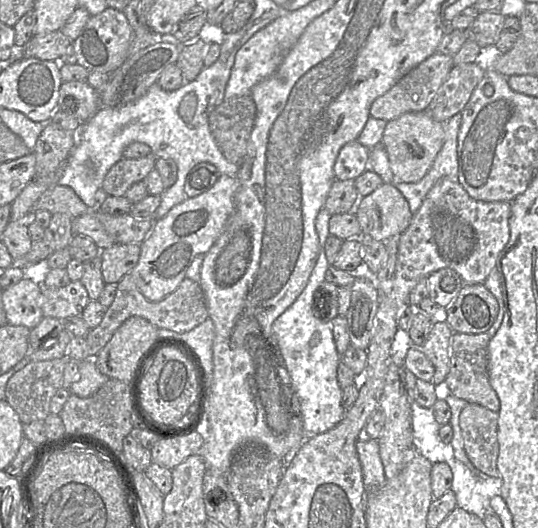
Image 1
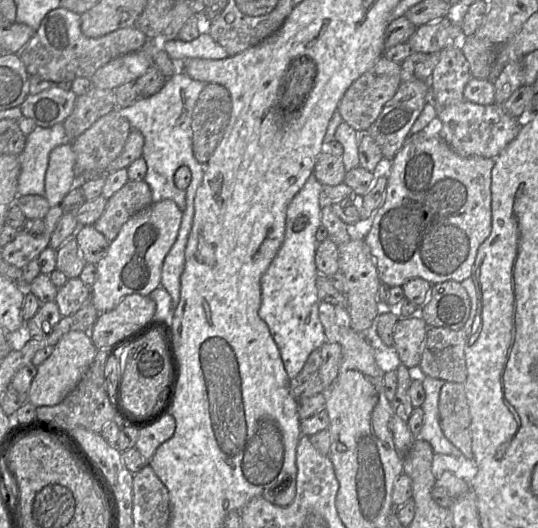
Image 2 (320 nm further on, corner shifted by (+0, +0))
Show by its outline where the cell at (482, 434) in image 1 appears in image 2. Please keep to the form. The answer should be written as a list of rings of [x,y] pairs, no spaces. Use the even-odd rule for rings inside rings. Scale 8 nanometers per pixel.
[[[445,382],[439,394],[438,410],[445,437],[467,459],[473,459],[471,416],[464,384]]]

